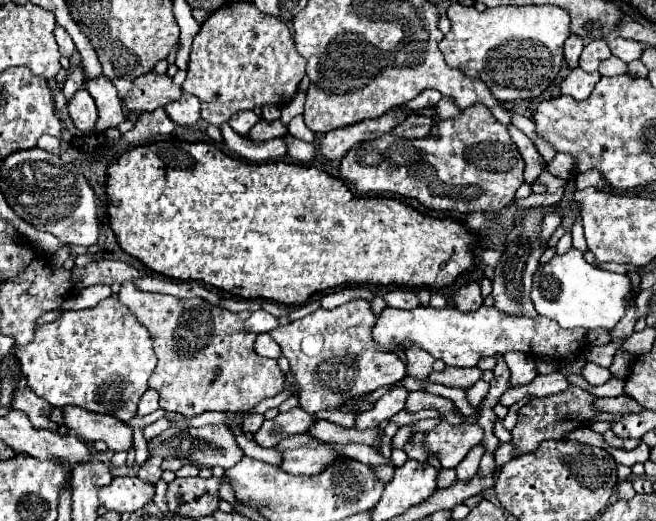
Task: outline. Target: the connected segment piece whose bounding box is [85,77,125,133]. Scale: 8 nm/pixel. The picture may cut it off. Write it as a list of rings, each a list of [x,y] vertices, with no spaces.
[[[99,77],[99,79],[89,81],[89,85],[85,85],[85,89],[95,99],[95,105],[99,111],[99,119],[95,123],[97,133],[103,133],[111,127],[117,127],[125,119],[123,103],[117,97],[117,91],[113,89],[113,85],[109,85],[107,77]]]

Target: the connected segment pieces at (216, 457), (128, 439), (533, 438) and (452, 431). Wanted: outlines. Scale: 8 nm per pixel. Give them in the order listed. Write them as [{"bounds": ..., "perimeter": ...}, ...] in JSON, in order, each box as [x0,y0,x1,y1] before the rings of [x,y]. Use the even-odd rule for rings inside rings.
[{"bounds":[147,425,243,469],"perimeter":[[[171,425],[167,431],[163,431],[159,437],[147,441],[147,449],[151,455],[167,457],[169,453],[179,457],[183,463],[195,463],[199,467],[223,467],[229,469],[241,461],[243,451],[239,449],[235,435],[231,427],[227,425],[203,425],[203,427],[181,427],[181,425]]]},{"bounds":[63,409,133,453],"perimeter":[[[63,409],[65,425],[69,429],[75,429],[79,439],[97,441],[103,439],[107,447],[115,453],[129,451],[133,445],[131,427],[117,417],[101,415],[101,413],[89,413],[85,409]]]},{"bounds":[495,387,597,473],"perimeter":[[[569,387],[567,391],[563,393],[557,393],[553,397],[543,397],[543,399],[531,399],[527,405],[523,405],[519,409],[519,421],[517,421],[517,427],[511,431],[513,433],[513,441],[511,443],[501,443],[497,453],[495,453],[495,463],[497,463],[497,469],[495,473],[501,469],[503,463],[511,461],[513,457],[517,455],[523,455],[523,453],[531,453],[539,447],[541,441],[545,439],[565,439],[565,435],[577,427],[587,427],[589,425],[589,419],[597,413],[593,409],[593,395],[585,393],[583,389],[579,387]]]},{"bounds":[423,421,483,469],"perimeter":[[[441,421],[435,429],[425,433],[423,447],[429,457],[437,457],[443,469],[455,469],[465,455],[479,445],[483,439],[483,429],[479,423],[465,421],[463,425],[451,425]]]}]

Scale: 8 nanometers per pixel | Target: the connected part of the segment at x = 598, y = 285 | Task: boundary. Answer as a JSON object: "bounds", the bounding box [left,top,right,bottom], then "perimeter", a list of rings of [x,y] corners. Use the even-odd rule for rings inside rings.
{"bounds":[531,249,631,329],"perimeter":[[[577,249],[567,251],[561,257],[553,257],[543,269],[533,277],[531,301],[539,315],[555,319],[563,329],[613,329],[627,311],[627,293],[631,291],[631,281],[627,275],[611,273],[589,265]]]}

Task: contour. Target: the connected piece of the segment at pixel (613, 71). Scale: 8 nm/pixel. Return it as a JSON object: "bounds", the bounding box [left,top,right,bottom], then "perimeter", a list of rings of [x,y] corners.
{"bounds":[599,57,627,77],"perimeter":[[[609,57],[605,63],[599,65],[601,77],[613,77],[613,75],[623,75],[627,71],[627,63],[623,63],[617,57]]]}

